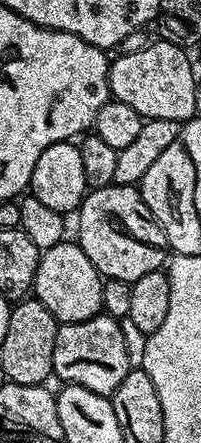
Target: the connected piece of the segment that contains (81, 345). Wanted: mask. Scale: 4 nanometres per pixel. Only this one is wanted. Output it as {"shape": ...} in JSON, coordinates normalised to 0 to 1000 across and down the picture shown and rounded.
{"shape":[[[532,707],[463,711],[438,725],[303,731],[279,752],[279,788],[259,788],[269,847],[308,853],[313,867],[398,869],[532,896],[562,892],[577,869],[597,869],[657,833],[602,734],[582,718]]]}

